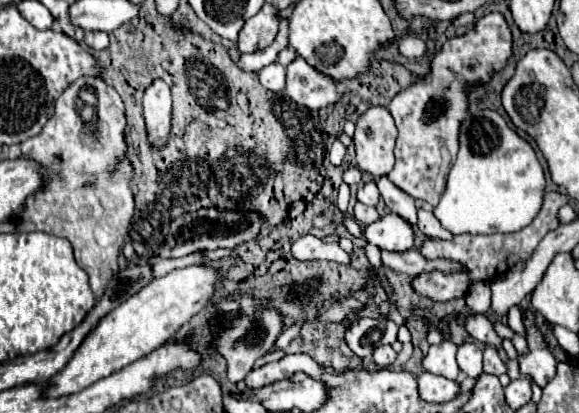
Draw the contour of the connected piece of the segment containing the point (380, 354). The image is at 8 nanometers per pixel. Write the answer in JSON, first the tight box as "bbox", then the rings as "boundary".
{"bbox":[372,345,396,369],"boundary":[[[380,345],[378,349],[374,349],[374,357],[372,359],[374,359],[376,365],[386,369],[396,361],[396,351],[390,345]]]}

